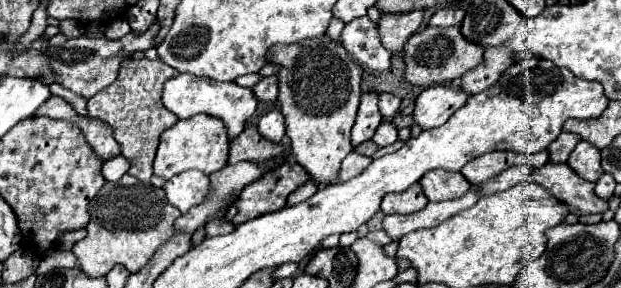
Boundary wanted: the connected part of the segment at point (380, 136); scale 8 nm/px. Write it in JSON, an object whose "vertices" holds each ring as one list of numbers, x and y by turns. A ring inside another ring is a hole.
{"vertices":[[389,122,379,124,379,128,377,128,375,134,373,134,373,142,375,142,379,148,389,146,389,144,393,144,395,140,397,140,397,128,395,128,393,124,389,124]]}

